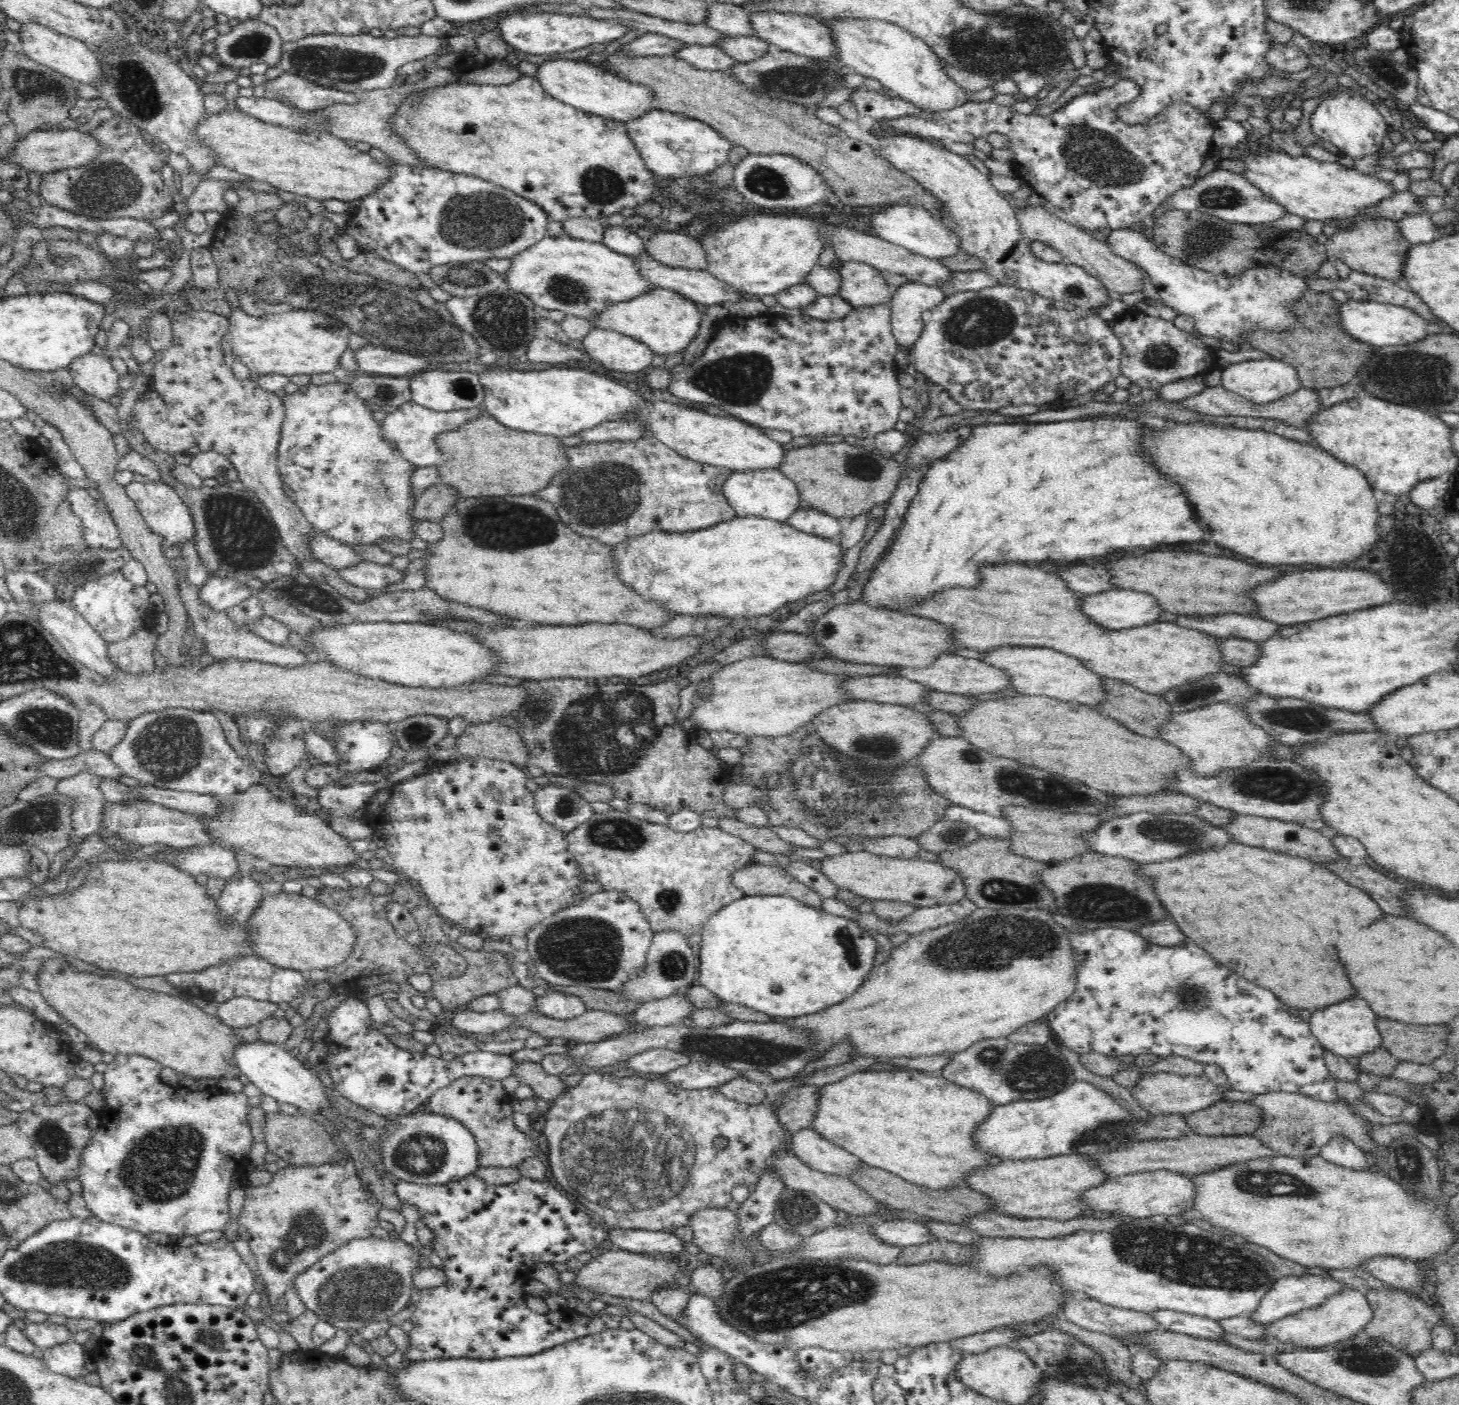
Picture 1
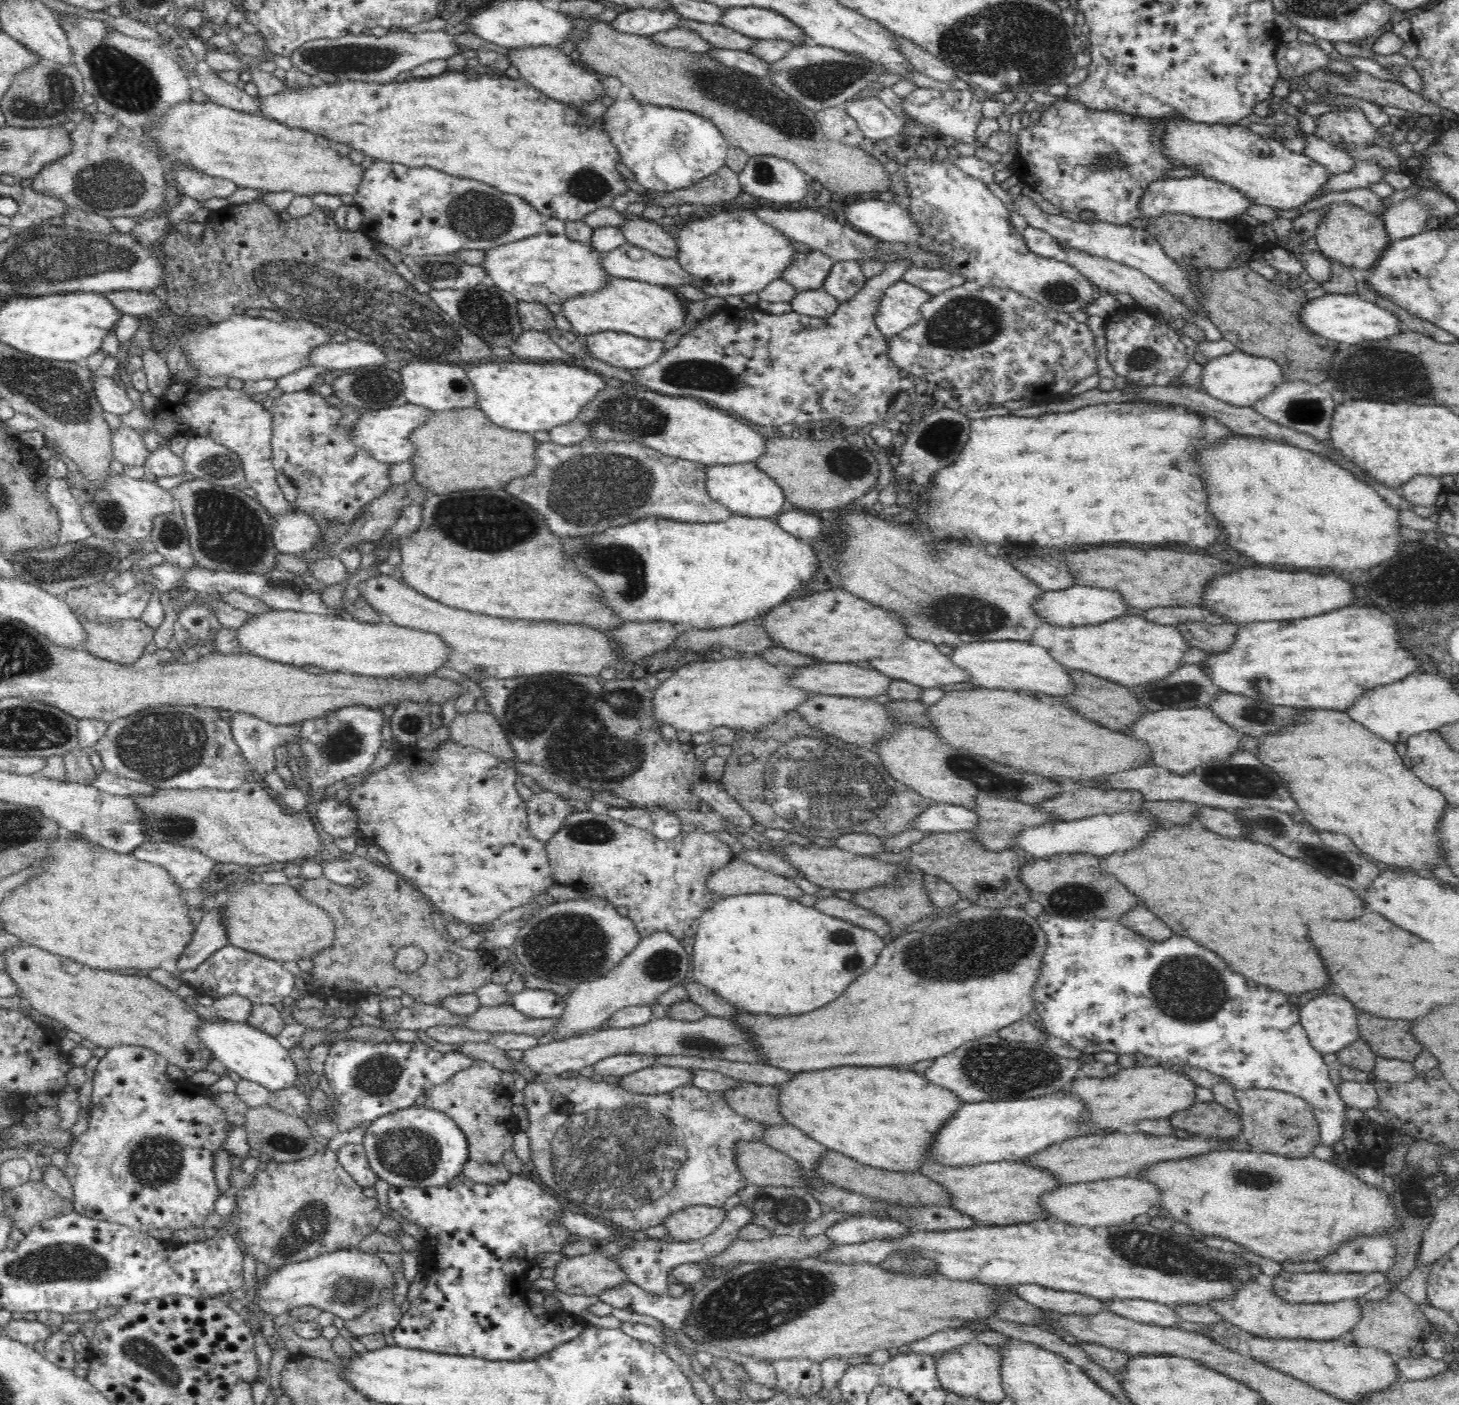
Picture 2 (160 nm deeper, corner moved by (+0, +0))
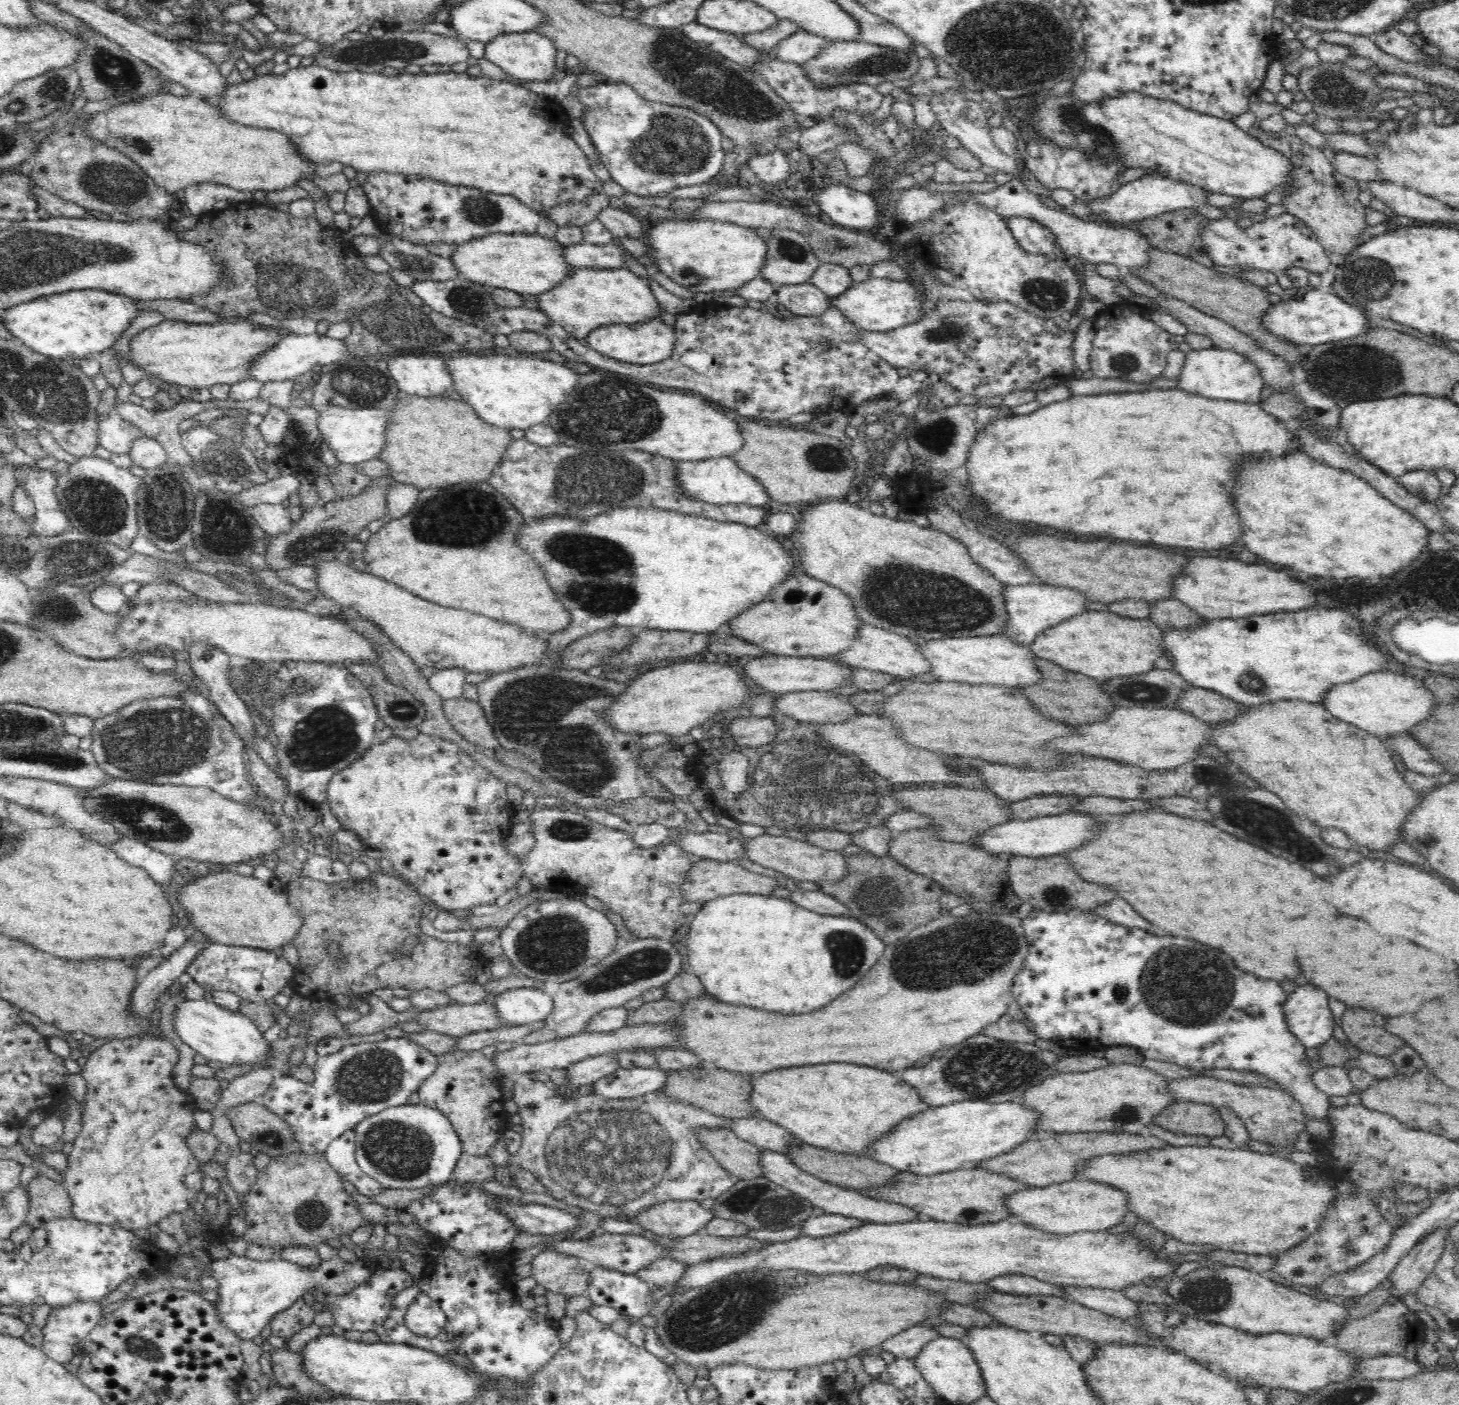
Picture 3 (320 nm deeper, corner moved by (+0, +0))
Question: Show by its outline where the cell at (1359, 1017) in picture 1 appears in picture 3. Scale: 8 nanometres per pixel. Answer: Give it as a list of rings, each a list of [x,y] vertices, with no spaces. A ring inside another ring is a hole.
[[[1300,986],[1288,996],[1285,1011],[1290,1031],[1308,1048],[1320,1048],[1334,1038],[1338,1022],[1324,990]]]

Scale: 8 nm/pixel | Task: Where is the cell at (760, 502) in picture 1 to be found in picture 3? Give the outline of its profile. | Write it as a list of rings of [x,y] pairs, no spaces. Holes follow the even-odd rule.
[[[723,457],[699,462],[680,461],[678,471],[680,471],[680,485],[686,495],[694,495],[707,503],[747,504],[747,506],[761,508],[762,511],[768,512],[772,500],[766,485],[758,477],[750,475],[746,469],[740,467],[733,458]]]

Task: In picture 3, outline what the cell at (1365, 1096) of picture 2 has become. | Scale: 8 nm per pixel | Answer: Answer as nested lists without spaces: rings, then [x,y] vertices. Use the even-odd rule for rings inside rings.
[[[1326,1065],[1323,1068],[1318,1068],[1314,1074],[1314,1083],[1328,1095],[1342,1096],[1342,1098],[1354,1096],[1362,1091],[1352,1083],[1349,1073],[1343,1067]]]

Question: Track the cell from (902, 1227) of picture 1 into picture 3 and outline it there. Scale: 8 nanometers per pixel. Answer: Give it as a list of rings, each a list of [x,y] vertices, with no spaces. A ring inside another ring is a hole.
[[[826,1213],[816,1217],[811,1216],[802,1222],[800,1227],[802,1227],[802,1234],[822,1238],[822,1236],[836,1236],[852,1228],[862,1228],[864,1224],[867,1222],[857,1218]]]

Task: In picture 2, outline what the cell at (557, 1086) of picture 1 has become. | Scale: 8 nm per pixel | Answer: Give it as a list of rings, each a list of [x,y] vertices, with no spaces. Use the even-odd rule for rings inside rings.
[[[466,1041],[457,1046],[455,1050],[462,1051],[466,1055],[472,1055],[477,1060],[489,1062],[498,1070],[511,1072],[511,1074],[520,1074],[528,1082],[532,1082],[534,1078],[538,1078],[538,1071],[526,1065],[522,1059],[515,1060],[507,1051],[496,1046],[494,1043],[483,1041],[480,1043]]]

